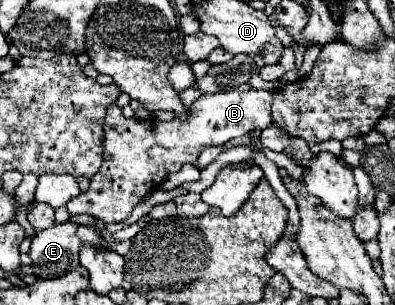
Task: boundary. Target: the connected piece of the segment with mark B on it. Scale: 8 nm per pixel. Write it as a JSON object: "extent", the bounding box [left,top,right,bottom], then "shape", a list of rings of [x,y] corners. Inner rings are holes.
{"extent":[66,83,272,223],"shape":[[[248,83],[232,89],[232,91],[222,91],[222,93],[212,93],[212,95],[202,95],[198,97],[192,105],[190,105],[190,115],[186,121],[182,119],[172,119],[172,121],[156,121],[156,119],[126,119],[122,115],[122,111],[118,109],[118,105],[110,105],[106,111],[106,119],[104,119],[104,161],[102,161],[102,169],[92,177],[90,181],[90,189],[78,197],[74,197],[66,207],[70,215],[78,215],[78,213],[88,213],[96,219],[102,219],[104,223],[116,223],[116,221],[124,221],[130,211],[136,207],[136,203],[146,197],[150,191],[158,189],[162,185],[162,181],[170,175],[180,171],[180,167],[184,163],[198,163],[198,155],[202,149],[206,147],[214,147],[220,143],[226,143],[232,137],[242,137],[248,131],[254,129],[266,129],[268,125],[272,125],[272,117],[270,117],[270,105],[272,105],[272,93],[270,91],[258,91],[254,87],[250,87]]]}

